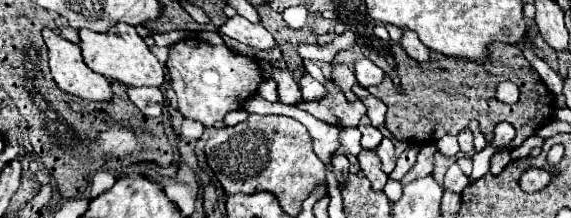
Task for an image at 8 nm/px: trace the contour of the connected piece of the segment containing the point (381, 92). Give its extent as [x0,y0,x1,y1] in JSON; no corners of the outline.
[366,40,554,150]

